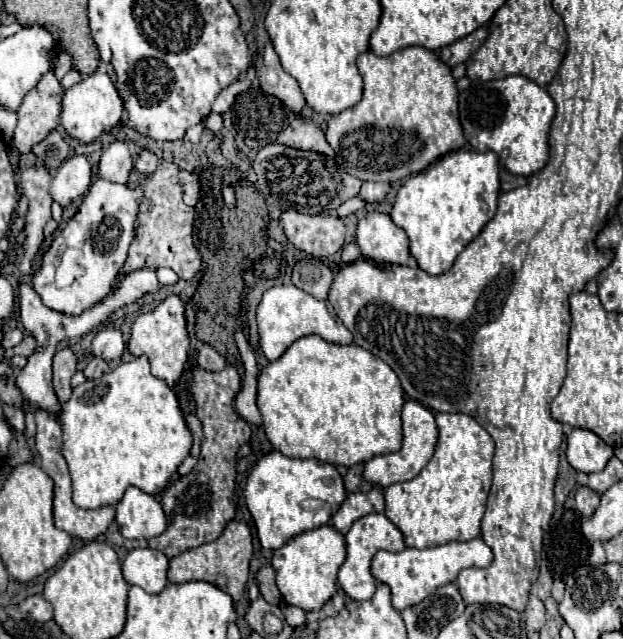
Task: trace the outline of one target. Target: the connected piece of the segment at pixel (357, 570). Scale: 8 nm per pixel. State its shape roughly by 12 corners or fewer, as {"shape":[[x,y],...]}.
{"shape":[[367,514],[345,534],[347,558],[337,584],[351,600],[369,600],[377,584],[373,554],[405,548],[385,514]]}

